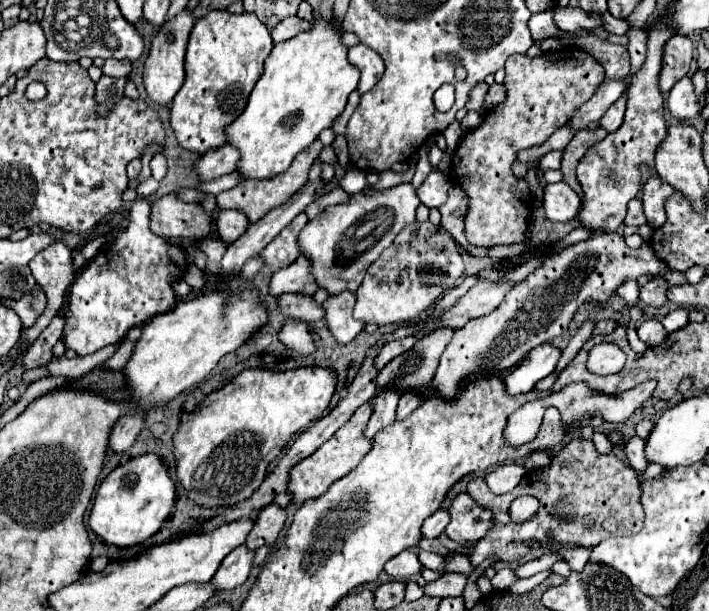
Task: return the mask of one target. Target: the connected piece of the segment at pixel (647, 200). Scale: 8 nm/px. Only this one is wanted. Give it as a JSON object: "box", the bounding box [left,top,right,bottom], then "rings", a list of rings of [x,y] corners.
{"box":[642,177,674,229],"rings":[[[650,177],[642,189],[642,203],[644,203],[644,215],[648,219],[648,225],[652,229],[658,229],[666,223],[666,199],[674,193],[670,185],[664,185],[660,177]]]}

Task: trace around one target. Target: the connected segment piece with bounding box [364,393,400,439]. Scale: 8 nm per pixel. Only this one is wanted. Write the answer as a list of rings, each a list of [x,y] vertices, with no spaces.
[[[378,393],[376,395],[376,409],[370,417],[368,427],[364,429],[364,437],[372,439],[380,429],[386,429],[396,419],[396,405],[398,405],[400,393]]]

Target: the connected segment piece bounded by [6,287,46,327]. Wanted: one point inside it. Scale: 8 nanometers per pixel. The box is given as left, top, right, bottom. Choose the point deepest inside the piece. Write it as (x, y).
(29, 308)

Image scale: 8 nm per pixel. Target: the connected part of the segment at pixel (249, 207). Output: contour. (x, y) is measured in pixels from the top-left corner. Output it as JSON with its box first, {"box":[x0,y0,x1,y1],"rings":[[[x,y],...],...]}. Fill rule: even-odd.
{"box":[216,141,322,223],"rings":[[[314,141],[308,149],[304,149],[304,153],[296,155],[296,161],[292,161],[288,173],[282,173],[280,177],[274,177],[272,181],[240,181],[234,189],[230,191],[224,191],[216,197],[216,205],[220,211],[226,211],[226,209],[236,209],[236,211],[242,211],[250,223],[256,223],[260,221],[266,213],[270,213],[272,209],[284,205],[292,193],[300,191],[308,179],[308,171],[310,167],[314,165],[314,161],[318,159],[318,153],[322,149],[322,143],[320,141]]]}

